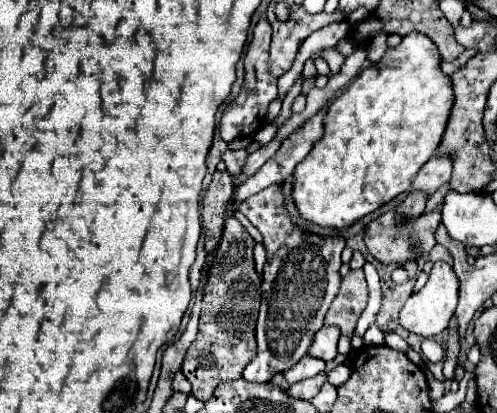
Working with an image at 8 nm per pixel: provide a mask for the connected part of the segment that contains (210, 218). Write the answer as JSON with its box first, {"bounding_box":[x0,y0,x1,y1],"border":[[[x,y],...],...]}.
{"bounding_box":[202,170,234,242],"border":[[[216,170],[202,200],[202,226],[204,226],[206,242],[220,240],[224,228],[224,208],[232,192],[234,192],[234,184],[230,180],[230,174]]]}

